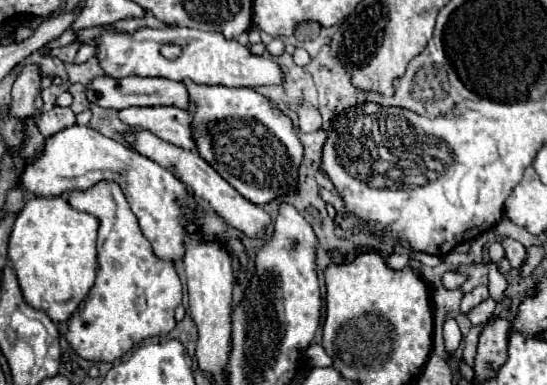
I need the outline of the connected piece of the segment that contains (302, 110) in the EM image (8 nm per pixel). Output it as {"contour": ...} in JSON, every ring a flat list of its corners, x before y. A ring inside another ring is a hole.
{"contour":[[301,101,297,103,297,129,303,131,303,133,311,133,311,131,317,131,321,129,321,115,319,111,307,103,307,101]]}

